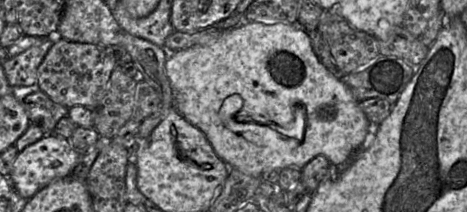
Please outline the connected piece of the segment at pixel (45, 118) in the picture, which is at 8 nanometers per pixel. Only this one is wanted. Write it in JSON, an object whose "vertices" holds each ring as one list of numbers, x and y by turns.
{"vertices":[[39,89,22,98,30,123,40,127,45,135,52,134,58,121,67,116,68,108,55,103]]}

